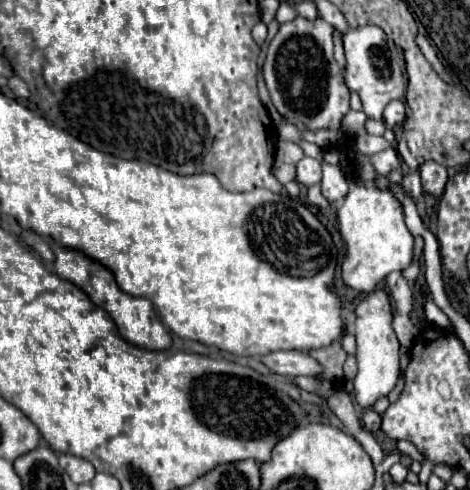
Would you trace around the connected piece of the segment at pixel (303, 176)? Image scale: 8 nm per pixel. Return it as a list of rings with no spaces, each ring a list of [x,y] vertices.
[[[309,156],[297,162],[297,178],[299,184],[303,186],[313,186],[321,182],[321,164]]]

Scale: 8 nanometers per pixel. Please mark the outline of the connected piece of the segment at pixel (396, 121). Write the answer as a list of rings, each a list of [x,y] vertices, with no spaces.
[[[393,100],[387,104],[385,112],[383,112],[383,122],[387,128],[399,126],[405,120],[405,104],[401,100]]]

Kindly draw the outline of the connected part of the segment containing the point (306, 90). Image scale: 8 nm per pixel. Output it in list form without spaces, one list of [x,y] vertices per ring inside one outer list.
[[[297,16],[281,24],[267,48],[263,78],[277,112],[301,130],[339,128],[343,116],[349,112],[349,90],[343,82],[343,68],[333,58],[333,26],[323,18],[307,20]]]

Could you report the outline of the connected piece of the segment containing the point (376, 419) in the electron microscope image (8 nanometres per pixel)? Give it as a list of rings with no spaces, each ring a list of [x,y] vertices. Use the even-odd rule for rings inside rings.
[[[367,410],[363,414],[363,424],[367,426],[369,432],[377,432],[381,428],[381,416],[375,410]]]

